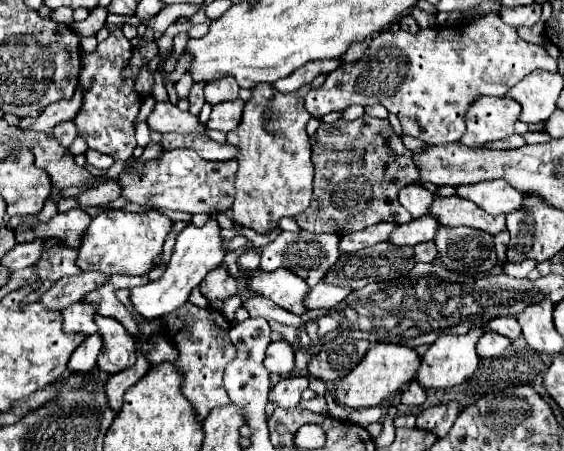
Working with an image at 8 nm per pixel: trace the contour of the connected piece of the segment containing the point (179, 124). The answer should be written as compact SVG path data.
M156 103L146 123L150 125L152 131L160 131L160 133L168 133L168 131L200 133L200 135L206 133L206 127L200 125L200 121L196 121L194 115L190 115L188 111L180 111L172 103Z

